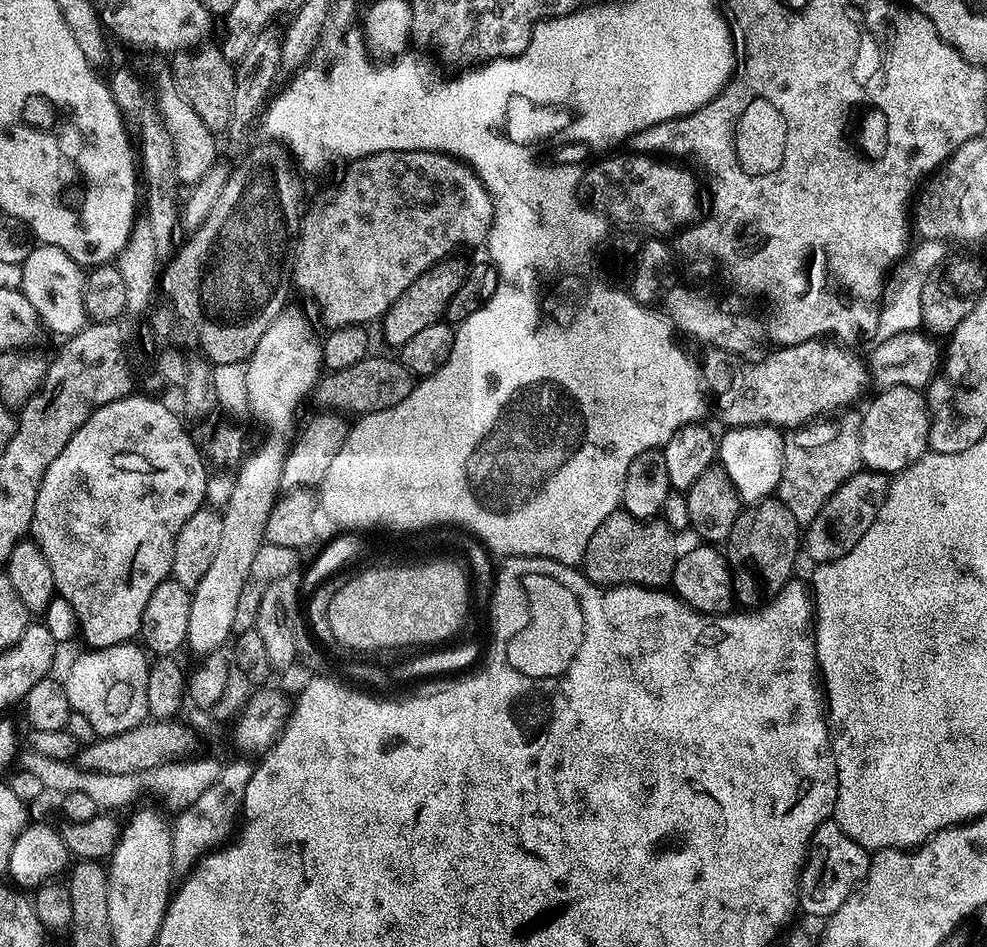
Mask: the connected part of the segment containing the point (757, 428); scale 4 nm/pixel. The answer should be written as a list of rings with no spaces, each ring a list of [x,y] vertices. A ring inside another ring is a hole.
[[[767,424],[732,426],[718,440],[718,464],[736,487],[741,501],[751,506],[769,499],[779,489],[784,457],[784,432]]]

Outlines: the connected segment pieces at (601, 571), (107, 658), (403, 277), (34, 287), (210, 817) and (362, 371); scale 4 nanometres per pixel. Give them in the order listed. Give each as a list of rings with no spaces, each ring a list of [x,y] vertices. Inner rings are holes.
[[[618,510],[604,520],[586,546],[583,574],[591,584],[602,588],[636,585],[639,588],[663,589],[671,585],[674,566],[682,555],[681,549],[676,549],[676,540],[677,533],[667,524],[635,520],[629,512]]]
[[[136,642],[84,652],[69,666],[68,677],[62,680],[73,713],[81,716],[100,738],[129,732],[145,723],[149,719],[146,706],[149,653]]]
[[[414,150],[413,152],[375,152],[369,156],[362,156],[359,160],[353,160],[347,165],[348,168],[340,176],[337,184],[332,184],[329,188],[324,188],[312,200],[312,205],[303,209],[300,218],[300,227],[294,236],[294,255],[290,260],[290,280],[296,284],[316,303],[316,308],[320,311],[320,316],[324,319],[325,329],[335,330],[345,328],[347,324],[358,324],[361,326],[371,325],[371,320],[379,321],[402,298],[402,294],[415,280],[422,278],[424,274],[431,271],[437,265],[442,265],[455,252],[460,252],[463,248],[476,248],[487,245],[488,235],[492,229],[492,219],[494,219],[494,206],[492,205],[492,195],[486,190],[486,186],[478,178],[478,174],[469,164],[462,160],[457,160],[454,156],[448,156],[444,152],[423,152]]]
[[[49,244],[33,247],[26,257],[22,270],[20,291],[28,299],[28,307],[59,338],[73,336],[86,327],[86,315],[83,308],[83,286],[85,273],[81,265],[75,264],[62,250]]]
[[[232,760],[229,764],[225,763],[221,767],[214,786],[209,786],[195,802],[190,802],[190,806],[179,809],[177,816],[180,817],[172,824],[173,873],[187,874],[191,872],[192,867],[205,852],[215,846],[223,845],[233,835],[242,816],[246,786],[250,786],[253,767],[253,761],[248,760]]]
[[[369,354],[362,362],[354,362],[354,366],[346,366],[346,370],[328,372],[321,375],[310,392],[316,399],[317,409],[328,414],[335,414],[345,418],[359,418],[369,416],[378,410],[386,410],[398,406],[402,398],[412,393],[413,377],[404,369],[399,359],[388,356]]]

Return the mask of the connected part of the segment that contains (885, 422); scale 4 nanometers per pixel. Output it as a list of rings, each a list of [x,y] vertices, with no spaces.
[[[894,385],[878,392],[869,402],[868,409],[862,412],[862,464],[865,469],[874,472],[895,474],[909,468],[929,451],[932,413],[928,411],[928,401],[921,389]]]

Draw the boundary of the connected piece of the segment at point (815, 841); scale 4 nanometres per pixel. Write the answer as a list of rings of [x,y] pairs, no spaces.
[[[829,818],[814,830],[808,843],[808,859],[800,869],[800,899],[798,908],[808,916],[827,918],[846,902],[846,898],[868,873],[869,853],[854,838],[850,838],[838,827],[835,819]]]

